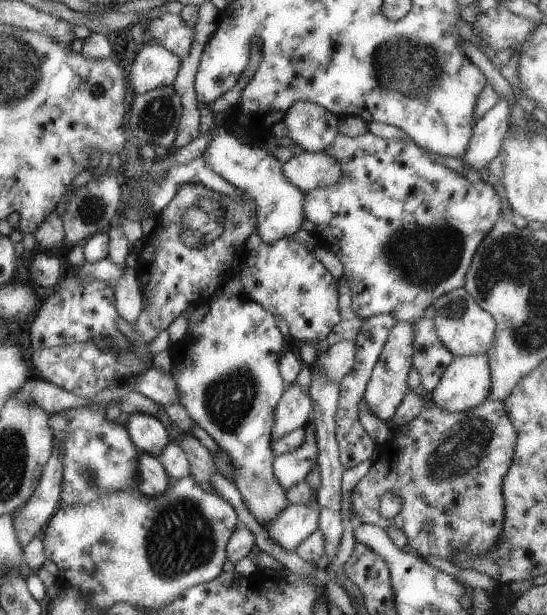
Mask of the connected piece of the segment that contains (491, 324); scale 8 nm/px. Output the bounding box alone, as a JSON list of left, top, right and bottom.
[433,287,496,357]

